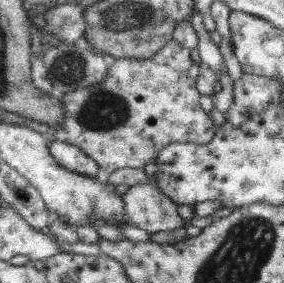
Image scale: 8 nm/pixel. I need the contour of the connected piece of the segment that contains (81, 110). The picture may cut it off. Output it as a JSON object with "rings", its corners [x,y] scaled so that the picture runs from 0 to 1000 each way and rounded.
{"rings":[[[606,141],[577,152],[546,187],[542,198],[514,208],[401,208],[384,212],[384,230],[370,272],[335,300],[303,311],[268,307],[268,318],[239,322],[232,332],[208,336],[208,353],[222,364],[222,438],[204,445],[225,459],[232,509],[271,516],[296,544],[306,544],[352,594],[377,608],[415,601],[419,594],[504,594],[511,576],[542,572],[556,534],[592,505],[722,512],[757,470],[757,438],[743,428],[732,399],[718,399],[704,378],[704,329],[690,318],[687,279],[662,269],[662,240],[676,233],[673,198],[658,170],[641,170],[623,148]]]}

